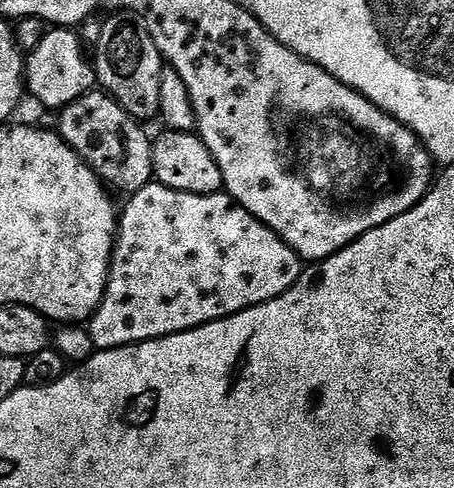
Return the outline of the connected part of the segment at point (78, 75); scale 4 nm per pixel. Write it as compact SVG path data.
M53 27L45 38L28 54L25 62L25 84L28 96L34 97L41 105L60 111L66 105L75 103L85 93L94 92L97 85L97 70L94 62L85 58L85 49L69 27Z

